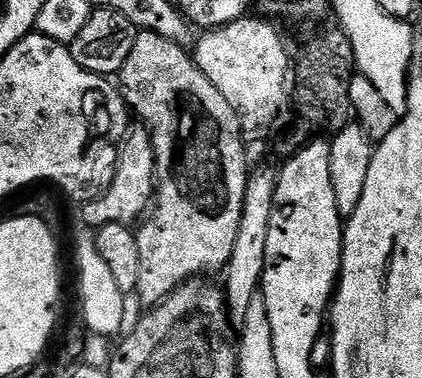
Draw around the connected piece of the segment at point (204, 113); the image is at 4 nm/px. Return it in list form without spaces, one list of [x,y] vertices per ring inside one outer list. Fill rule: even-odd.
[[[149,30],[139,31],[134,48],[130,48],[130,56],[126,56],[126,64],[119,72],[118,86],[129,111],[135,117],[137,114],[140,117],[137,119],[147,126],[156,157],[154,205],[135,231],[139,267],[134,293],[140,298],[141,307],[151,308],[165,302],[185,282],[207,275],[207,270],[220,272],[227,266],[230,252],[234,252],[234,240],[238,237],[238,224],[242,224],[242,204],[250,165],[244,151],[246,142],[242,137],[240,118],[234,108],[230,108],[226,96],[206,80],[196,66],[195,57],[174,40],[166,40],[166,36],[158,36]]]

